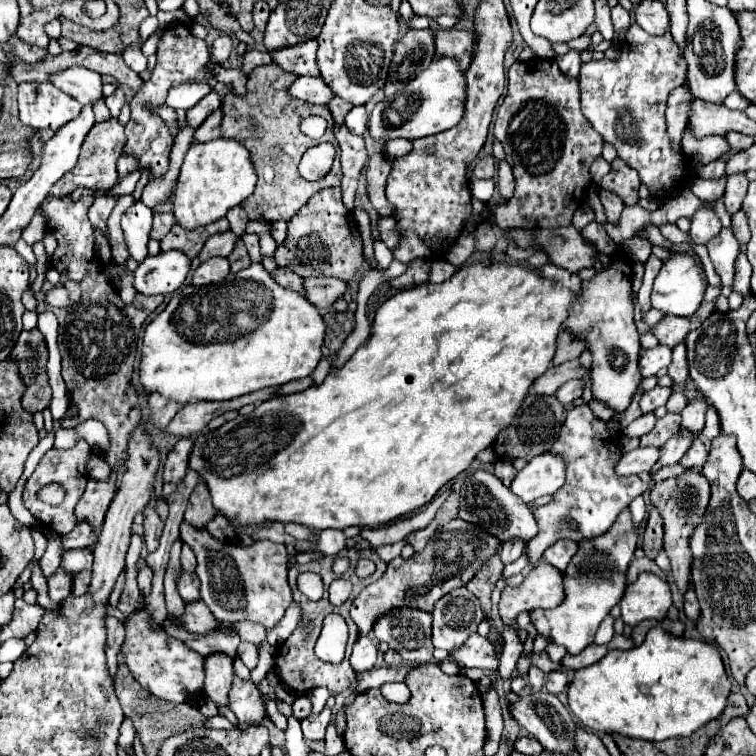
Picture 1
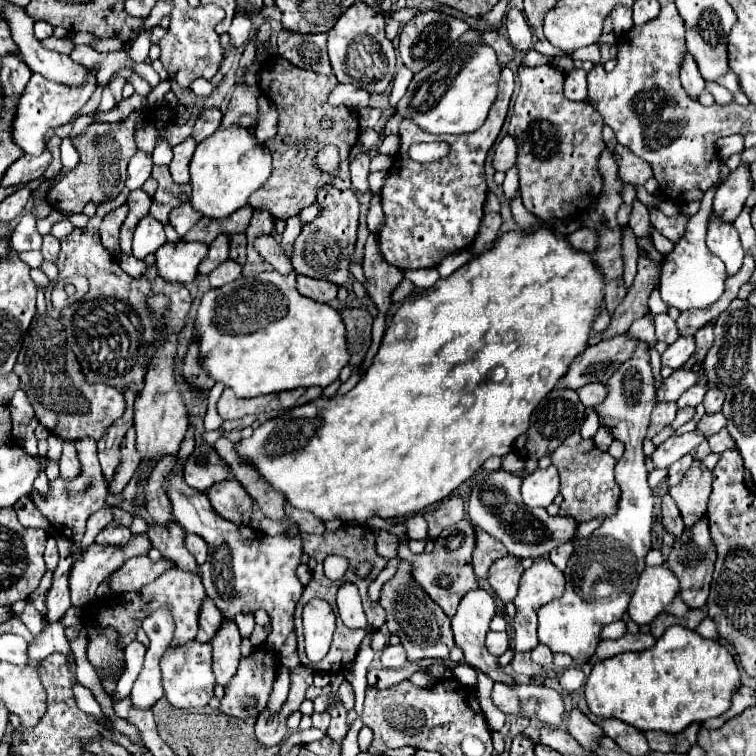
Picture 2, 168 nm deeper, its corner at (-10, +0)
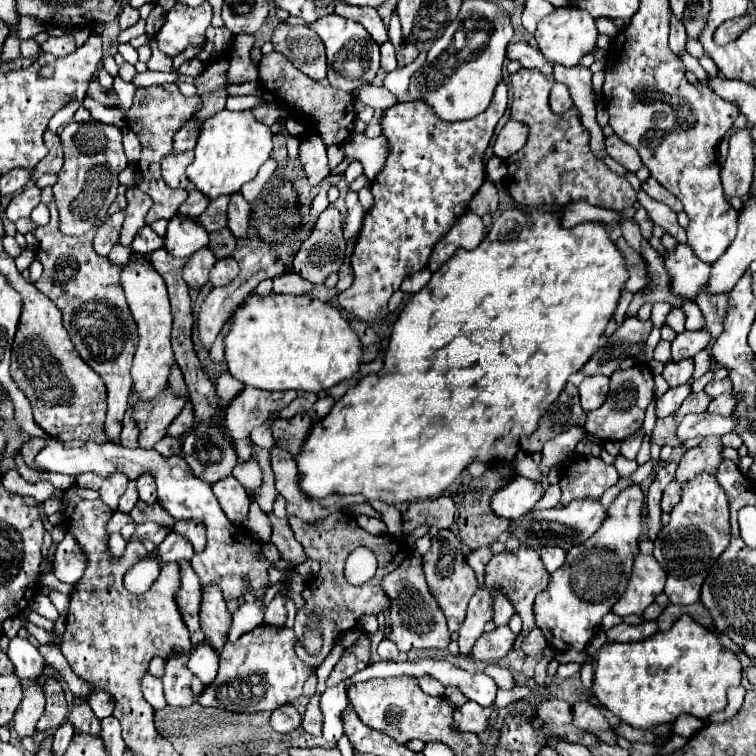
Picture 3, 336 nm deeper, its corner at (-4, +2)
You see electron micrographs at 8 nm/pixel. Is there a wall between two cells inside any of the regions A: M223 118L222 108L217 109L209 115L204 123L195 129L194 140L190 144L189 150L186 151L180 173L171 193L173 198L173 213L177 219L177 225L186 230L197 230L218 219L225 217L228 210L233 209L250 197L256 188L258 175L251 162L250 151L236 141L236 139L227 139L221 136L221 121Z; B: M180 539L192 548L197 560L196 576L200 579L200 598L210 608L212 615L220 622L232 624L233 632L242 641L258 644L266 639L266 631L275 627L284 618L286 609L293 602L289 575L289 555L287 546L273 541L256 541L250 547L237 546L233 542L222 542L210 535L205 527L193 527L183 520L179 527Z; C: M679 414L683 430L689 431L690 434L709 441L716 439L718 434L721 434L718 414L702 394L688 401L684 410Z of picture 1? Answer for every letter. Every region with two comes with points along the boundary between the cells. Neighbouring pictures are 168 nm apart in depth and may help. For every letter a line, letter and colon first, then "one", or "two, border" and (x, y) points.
A: two, border (221, 136), (206, 142), (194, 140)
B: two, border (232, 624), (236, 621), (249, 620), (258, 622), (267, 629)
C: two, border (709, 405), (704, 415), (704, 423), (700, 435)

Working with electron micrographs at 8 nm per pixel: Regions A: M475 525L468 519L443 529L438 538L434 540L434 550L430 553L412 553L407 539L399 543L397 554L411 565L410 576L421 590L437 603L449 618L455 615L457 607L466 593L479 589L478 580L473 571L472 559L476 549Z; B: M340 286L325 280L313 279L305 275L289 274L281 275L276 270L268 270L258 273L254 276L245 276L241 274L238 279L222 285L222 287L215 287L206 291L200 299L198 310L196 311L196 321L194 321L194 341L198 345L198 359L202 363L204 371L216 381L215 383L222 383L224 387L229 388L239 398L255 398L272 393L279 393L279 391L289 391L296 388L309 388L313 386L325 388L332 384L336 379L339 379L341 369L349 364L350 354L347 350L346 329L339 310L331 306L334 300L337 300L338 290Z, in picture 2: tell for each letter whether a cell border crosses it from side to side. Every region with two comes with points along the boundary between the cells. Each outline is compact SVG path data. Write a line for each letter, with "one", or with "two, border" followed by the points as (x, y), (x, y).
A: one
B: two, border (297, 275), (296, 289), (301, 294), (330, 304)

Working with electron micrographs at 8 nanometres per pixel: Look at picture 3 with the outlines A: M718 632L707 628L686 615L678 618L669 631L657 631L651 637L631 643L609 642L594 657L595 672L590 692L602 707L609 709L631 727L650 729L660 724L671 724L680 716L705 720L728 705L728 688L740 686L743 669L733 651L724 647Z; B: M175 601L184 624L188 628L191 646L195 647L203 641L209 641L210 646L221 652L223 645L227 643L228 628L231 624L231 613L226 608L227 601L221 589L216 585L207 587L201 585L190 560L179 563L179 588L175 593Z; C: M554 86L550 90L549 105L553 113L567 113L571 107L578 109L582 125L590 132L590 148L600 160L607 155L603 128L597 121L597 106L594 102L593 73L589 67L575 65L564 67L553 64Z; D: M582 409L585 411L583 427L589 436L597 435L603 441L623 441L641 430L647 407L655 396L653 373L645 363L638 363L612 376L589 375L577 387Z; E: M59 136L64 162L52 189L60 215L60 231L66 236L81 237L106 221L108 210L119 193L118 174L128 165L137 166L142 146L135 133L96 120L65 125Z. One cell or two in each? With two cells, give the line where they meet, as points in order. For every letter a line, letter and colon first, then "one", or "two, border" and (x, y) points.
A: one
B: two, border (203, 587), (201, 589), (198, 609), (198, 624), (205, 640)
C: two, border (555, 82), (561, 82), (566, 87), (573, 105)
D: two, border (611, 376), (605, 400), (597, 408), (586, 413)
E: two, border (124, 131), (122, 134), (122, 148), (128, 164)

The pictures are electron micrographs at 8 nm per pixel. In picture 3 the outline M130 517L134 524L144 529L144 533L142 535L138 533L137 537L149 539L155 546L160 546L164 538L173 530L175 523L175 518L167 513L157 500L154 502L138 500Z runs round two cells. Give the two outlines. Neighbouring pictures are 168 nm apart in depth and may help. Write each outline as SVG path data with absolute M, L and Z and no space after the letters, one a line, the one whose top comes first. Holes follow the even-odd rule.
M138 500L130 513L130 517L132 517L133 523L138 526L143 523L156 522L160 525L173 527L175 523L175 518L167 513L157 500L154 502Z
M156 522L143 523L139 527L144 529L144 533L142 535L138 533L137 537L139 539L149 539L155 546L160 546L164 538L173 530L171 526L160 525Z

